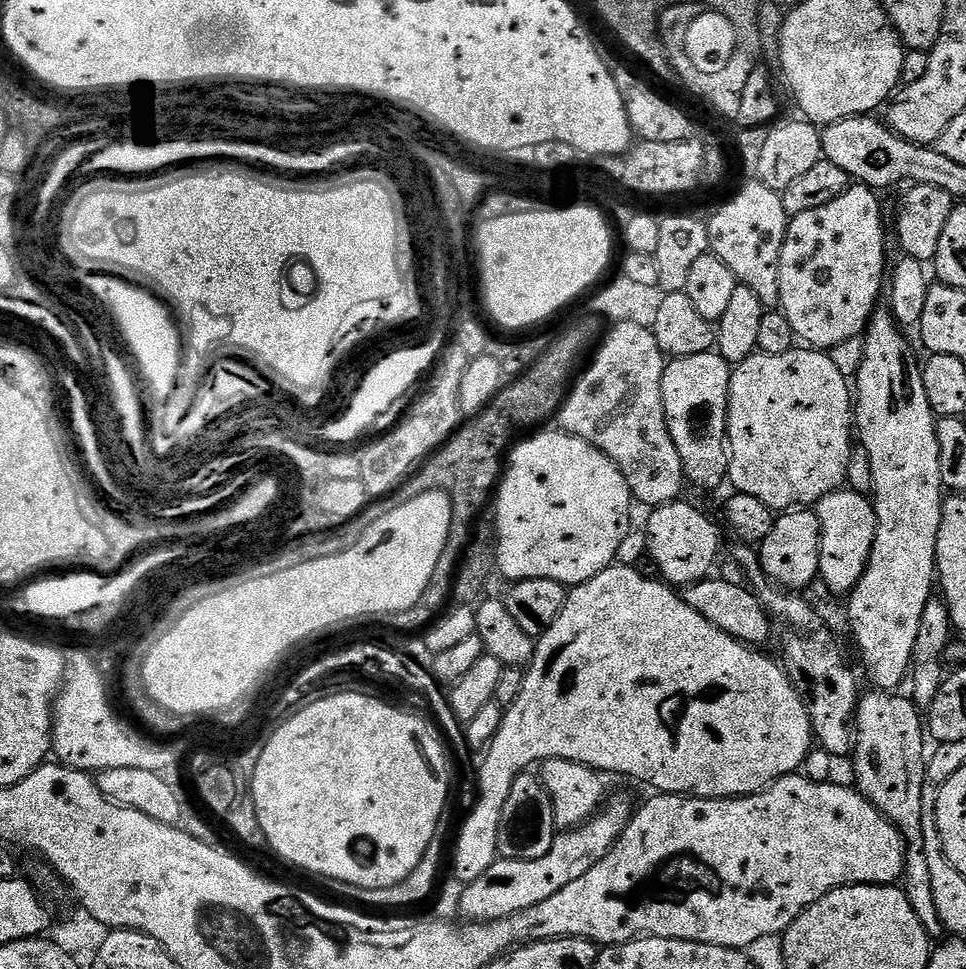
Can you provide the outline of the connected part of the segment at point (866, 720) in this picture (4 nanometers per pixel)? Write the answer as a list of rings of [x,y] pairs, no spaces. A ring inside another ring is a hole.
[[[872,690],[869,691],[869,696],[861,695],[856,705],[856,715],[854,717],[854,747],[850,753],[850,761],[852,760],[852,772],[856,775],[854,781],[855,787],[867,800],[876,807],[877,810],[883,812],[884,816],[894,827],[900,831],[900,835],[904,838],[906,845],[904,850],[904,874],[902,877],[902,887],[906,898],[910,898],[910,907],[914,910],[914,914],[918,914],[918,922],[922,922],[922,926],[927,930],[929,937],[937,938],[943,937],[946,929],[943,922],[940,921],[938,914],[938,906],[934,906],[934,886],[930,882],[930,866],[926,862],[926,838],[922,838],[922,790],[924,789],[924,766],[926,763],[926,751],[924,752],[924,740],[926,741],[926,728],[922,723],[921,711],[912,703],[907,695],[896,696],[900,694],[893,694],[888,690]]]

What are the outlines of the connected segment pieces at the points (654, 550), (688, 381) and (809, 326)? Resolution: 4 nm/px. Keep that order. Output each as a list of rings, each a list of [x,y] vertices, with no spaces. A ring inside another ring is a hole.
[[[673,502],[661,508],[651,509],[646,535],[648,538],[647,555],[652,556],[656,568],[669,585],[687,586],[696,584],[709,575],[716,564],[720,552],[720,532],[716,524],[704,512],[699,512],[692,504]]]
[[[709,350],[702,354],[693,356],[678,356],[669,359],[664,366],[664,377],[662,378],[662,398],[664,399],[664,409],[666,410],[666,422],[670,430],[670,438],[674,438],[674,446],[678,450],[678,458],[682,458],[684,475],[689,485],[697,484],[700,488],[716,488],[720,483],[725,483],[728,474],[728,387],[732,381],[732,368],[728,361],[724,360],[719,351]]]
[[[853,183],[851,187],[840,196],[830,201],[828,205],[818,206],[817,209],[806,210],[804,213],[793,215],[788,221],[788,233],[782,246],[782,258],[780,259],[780,303],[779,311],[784,313],[785,318],[790,322],[797,341],[803,342],[807,347],[817,350],[829,350],[839,343],[848,339],[859,337],[867,329],[873,312],[877,311],[879,302],[882,300],[882,293],[886,288],[886,264],[884,268],[884,212],[880,209],[880,200],[875,191],[867,184]]]

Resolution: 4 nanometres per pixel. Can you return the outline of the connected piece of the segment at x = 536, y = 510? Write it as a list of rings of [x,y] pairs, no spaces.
[[[548,430],[521,439],[507,457],[506,471],[494,500],[496,567],[508,582],[550,578],[565,586],[585,584],[603,568],[613,567],[622,538],[633,531],[632,491],[626,486],[626,478],[622,478],[622,470],[602,450],[563,430],[544,431]]]

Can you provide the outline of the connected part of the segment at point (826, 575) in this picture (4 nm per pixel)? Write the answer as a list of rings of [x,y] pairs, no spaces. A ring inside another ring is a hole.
[[[837,490],[814,506],[820,523],[819,579],[836,596],[847,597],[858,586],[868,565],[876,537],[876,505],[862,493]]]

